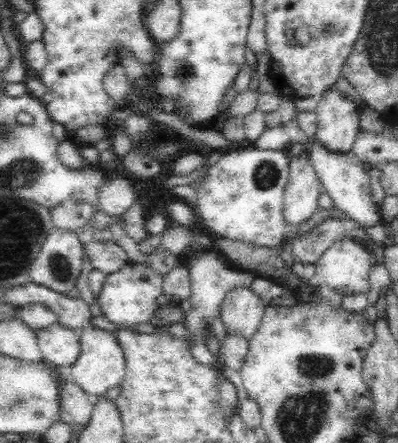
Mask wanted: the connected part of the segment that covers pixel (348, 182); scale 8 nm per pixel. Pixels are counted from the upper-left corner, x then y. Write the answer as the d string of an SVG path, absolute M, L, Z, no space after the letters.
M312 139L308 155L314 164L318 181L321 183L323 191L327 192L332 201L330 211L340 211L347 219L356 224L361 229L369 229L375 225L381 225L381 212L379 203L373 202L371 198L370 177L368 170L358 157L351 154L331 154Z

